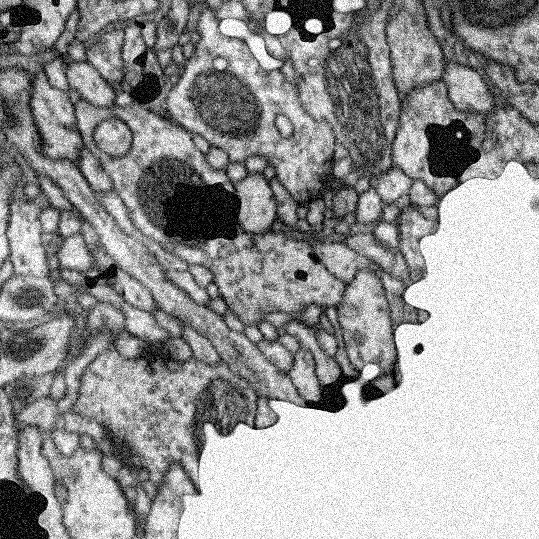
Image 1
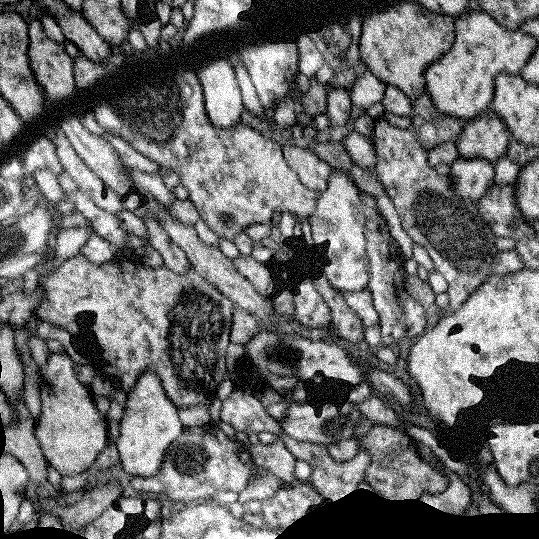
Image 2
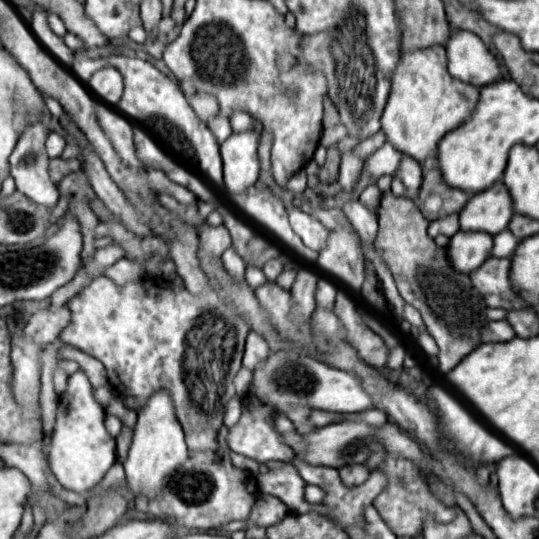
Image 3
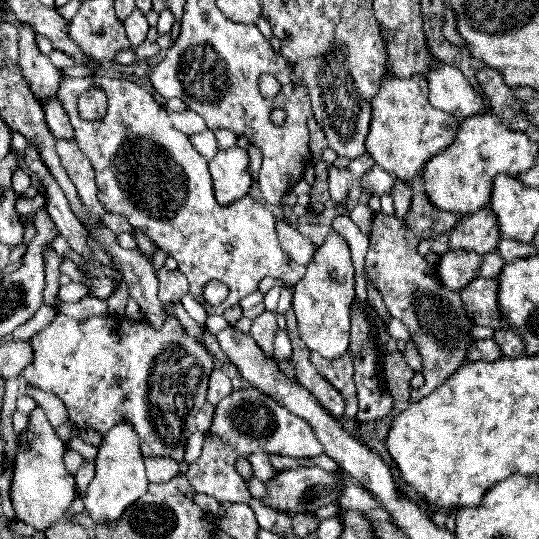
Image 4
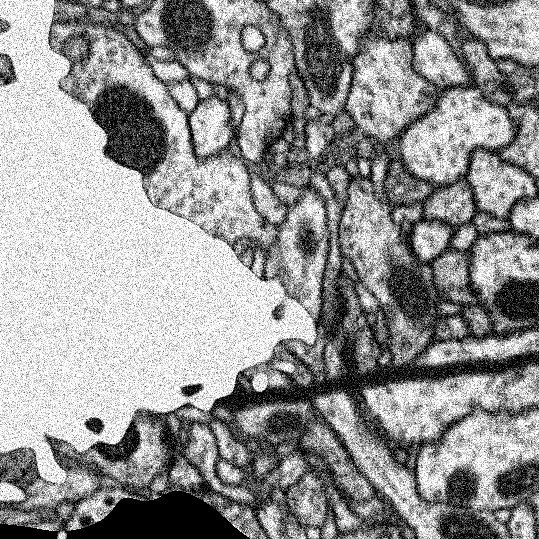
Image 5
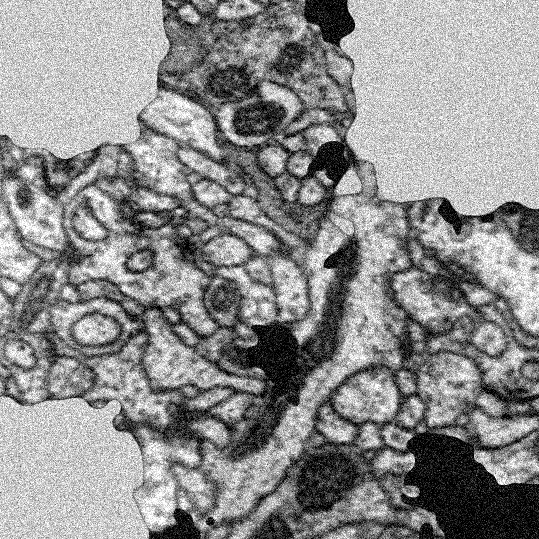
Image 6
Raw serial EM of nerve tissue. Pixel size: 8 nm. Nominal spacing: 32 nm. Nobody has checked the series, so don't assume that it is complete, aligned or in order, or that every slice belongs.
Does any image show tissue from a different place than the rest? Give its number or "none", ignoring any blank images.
6

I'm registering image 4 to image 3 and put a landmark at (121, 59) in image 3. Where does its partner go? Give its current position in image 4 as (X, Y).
(107, 79)

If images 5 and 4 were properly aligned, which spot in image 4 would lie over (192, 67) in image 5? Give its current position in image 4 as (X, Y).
(210, 116)

